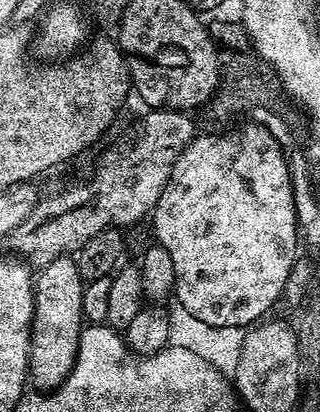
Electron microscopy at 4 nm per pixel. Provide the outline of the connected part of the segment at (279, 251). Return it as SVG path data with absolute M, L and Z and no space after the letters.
M243 124L240 128L232 127L230 130L215 135L199 134L191 143L185 146L183 153L177 158L177 162L171 171L169 182L161 194L161 198L155 203L153 221L155 220L155 236L157 244L164 247L173 258L173 270L175 282L173 296L176 296L177 304L193 314L194 317L208 323L209 326L241 327L246 329L256 322L262 321L268 315L271 307L280 303L283 295L285 280L290 274L290 268L297 257L295 243L301 240L301 232L295 219L295 203L293 202L293 186L291 185L291 169L288 157L283 157L283 148L275 141L275 136L267 128L259 124Z

